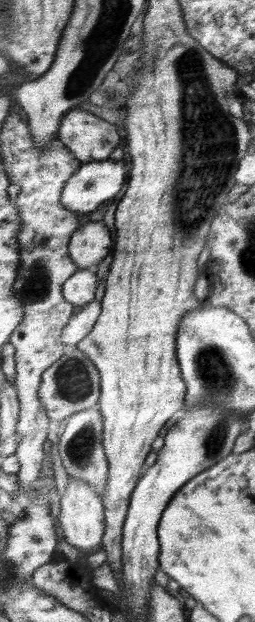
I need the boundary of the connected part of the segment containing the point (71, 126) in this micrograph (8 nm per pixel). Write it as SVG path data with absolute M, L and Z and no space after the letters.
M80 107L62 116L58 139L83 164L109 160L119 146L118 125L110 123Z

